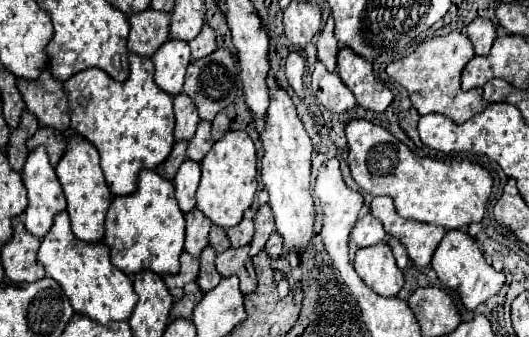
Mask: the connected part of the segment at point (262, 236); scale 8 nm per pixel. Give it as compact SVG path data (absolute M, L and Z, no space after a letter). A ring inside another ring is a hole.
M268 204L260 206L254 218L254 238L250 242L250 256L256 256L260 250L264 250L264 244L268 236L274 232L274 216Z

